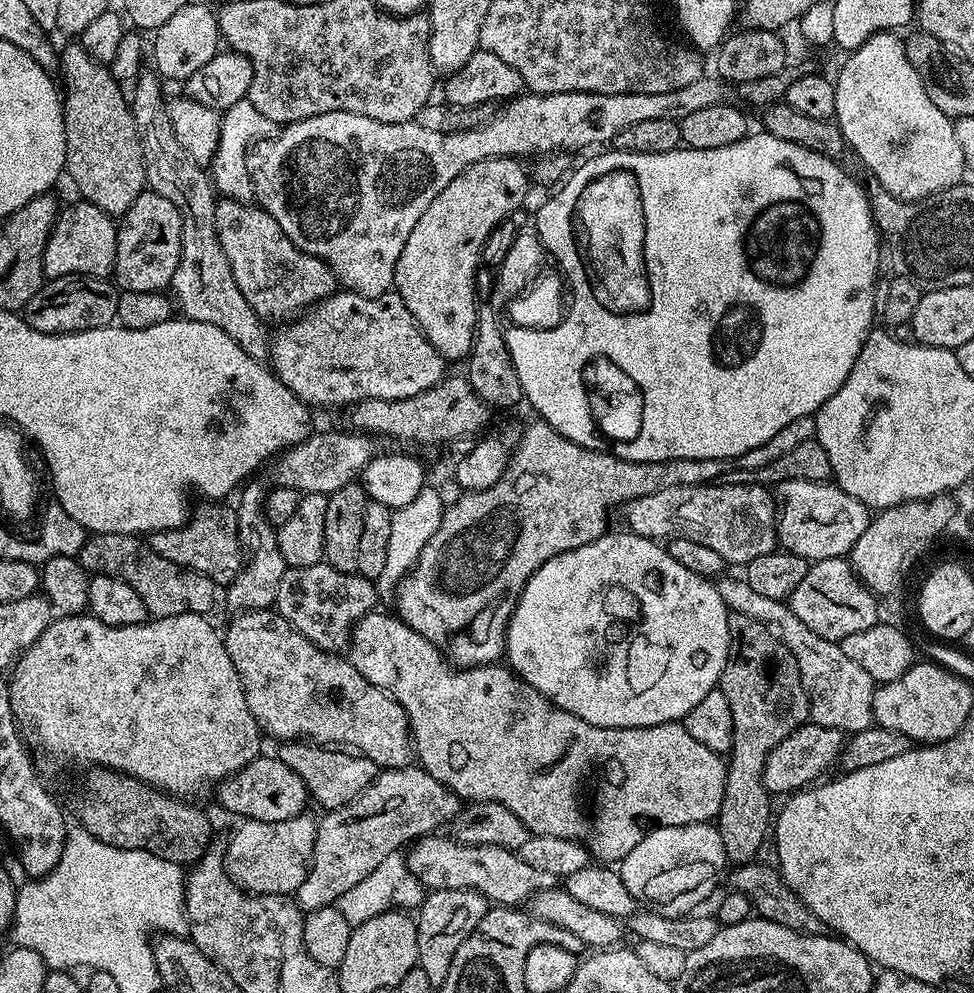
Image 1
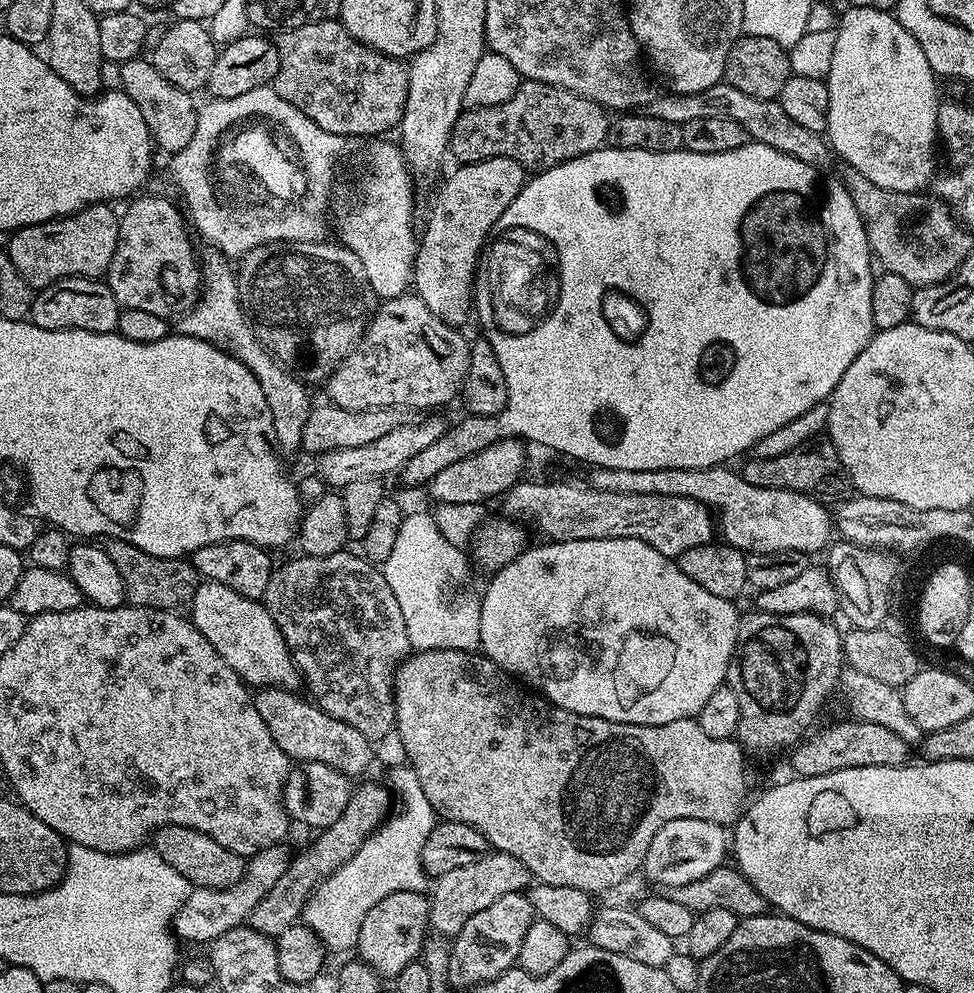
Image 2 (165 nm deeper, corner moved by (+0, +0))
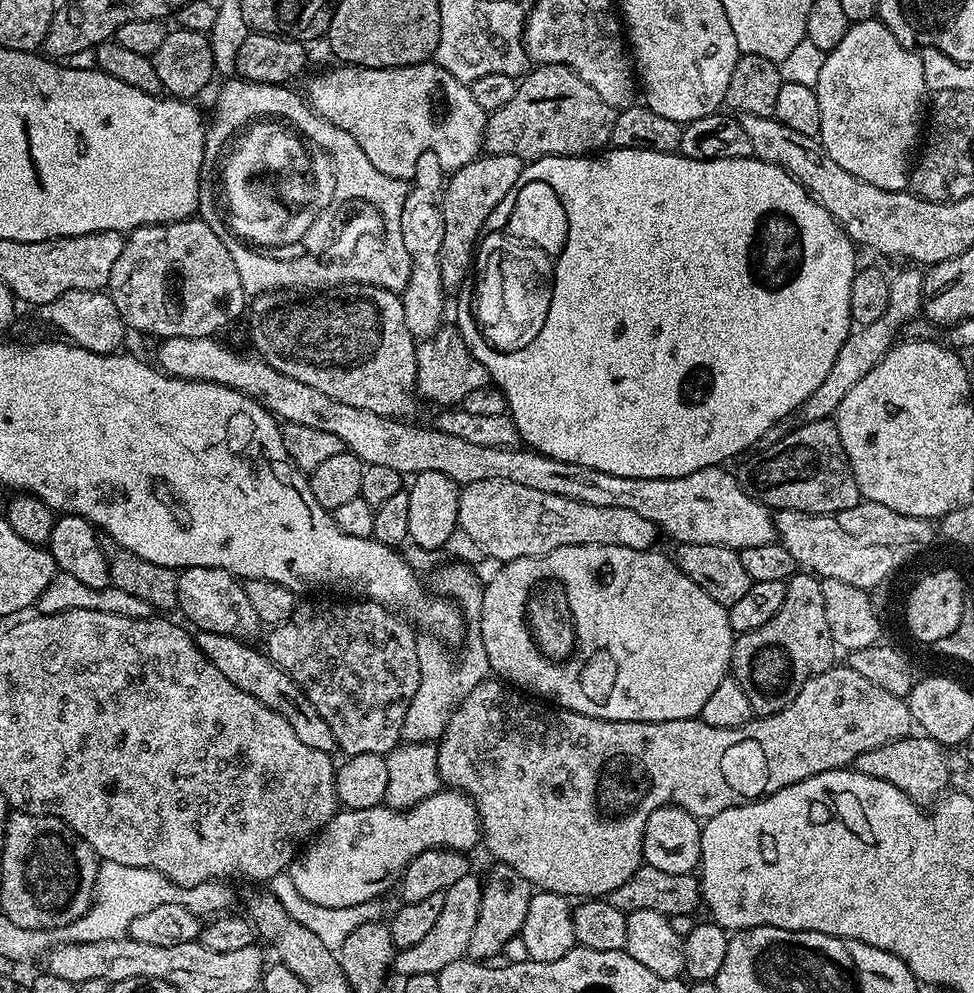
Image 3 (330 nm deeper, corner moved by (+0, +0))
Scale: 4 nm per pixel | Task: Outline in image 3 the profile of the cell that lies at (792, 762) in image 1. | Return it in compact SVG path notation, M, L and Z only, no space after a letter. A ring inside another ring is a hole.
M909 734L901 740L874 746L872 750L866 750L866 754L858 754L854 768L870 778L878 778L882 782L890 782L890 786L898 786L902 794L921 806L939 801L949 787L945 749L938 741L923 734Z

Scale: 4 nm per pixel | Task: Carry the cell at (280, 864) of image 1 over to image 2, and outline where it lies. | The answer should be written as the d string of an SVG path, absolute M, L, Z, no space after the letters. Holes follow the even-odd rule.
M287 843L275 844L266 850L262 850L257 856L251 857L247 861L244 869L244 876L229 888L193 888L192 892L182 902L178 914L174 914L171 929L181 941L189 940L192 944L204 944L226 934L226 930L234 930L241 927L247 921L249 914L274 890L278 878L286 874L288 865L292 863L293 853L288 853ZM184 939L184 940L183 940Z

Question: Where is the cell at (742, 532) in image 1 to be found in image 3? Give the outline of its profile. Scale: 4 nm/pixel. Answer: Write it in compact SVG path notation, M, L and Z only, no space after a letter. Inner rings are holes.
M502 479L472 482L461 487L458 526L472 537L489 559L494 558L499 563L523 556L545 556L562 546L626 546L630 550L652 550L657 547L658 537L654 522L646 522L646 518L634 510L625 510L622 506L589 506L587 502L574 502L574 498L546 494L546 490L530 490L530 486L503 482Z

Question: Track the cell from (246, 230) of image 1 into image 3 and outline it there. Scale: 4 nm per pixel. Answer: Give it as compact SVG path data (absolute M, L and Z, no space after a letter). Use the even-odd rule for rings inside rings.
M359 285L357 300L336 300L329 308L315 308L308 304L291 304L280 297L279 291L263 292L251 301L248 320L252 323L252 344L255 355L265 360L274 370L295 378L334 398L334 402L346 402L346 406L358 406L358 410L370 410L379 416L408 418L416 408L416 345L417 341L406 330L402 302L395 292Z

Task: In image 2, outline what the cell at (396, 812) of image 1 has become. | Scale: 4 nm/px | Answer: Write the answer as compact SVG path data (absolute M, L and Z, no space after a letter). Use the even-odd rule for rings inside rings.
M368 782L353 791L350 801L338 820L319 833L320 836L301 856L297 855L288 865L286 874L278 878L274 890L254 906L246 921L247 927L258 930L273 938L282 934L291 924L297 923L303 917L304 907L312 891L323 882L327 876L334 874L364 845L365 840L379 828L391 813L391 791L383 784Z

